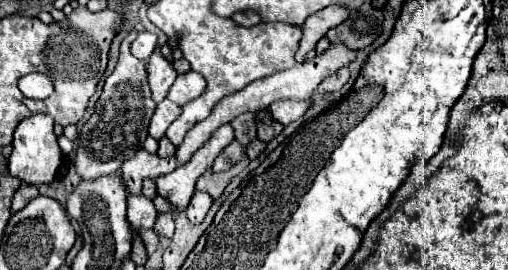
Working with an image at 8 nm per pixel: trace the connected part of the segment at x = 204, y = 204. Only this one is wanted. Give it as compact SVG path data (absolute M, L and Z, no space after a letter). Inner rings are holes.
M197 191L197 193L193 195L193 199L191 199L191 203L189 203L187 211L185 211L185 213L187 213L189 223L199 225L199 221L203 221L203 219L205 219L205 215L207 215L207 211L211 209L211 203L213 203L213 199L211 199L207 193Z

